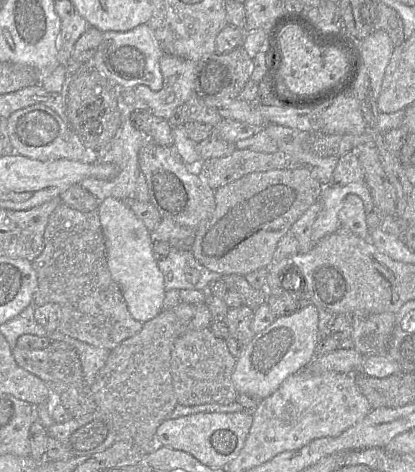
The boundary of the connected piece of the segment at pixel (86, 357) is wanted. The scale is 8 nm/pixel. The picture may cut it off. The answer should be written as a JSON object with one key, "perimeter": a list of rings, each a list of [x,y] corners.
{"perimeter":[[[55,331],[49,334],[51,341],[62,341],[71,345],[79,355],[84,379],[86,381],[86,390],[90,393],[90,386],[94,383],[99,370],[105,365],[111,350],[101,347],[95,347],[68,335]]]}

